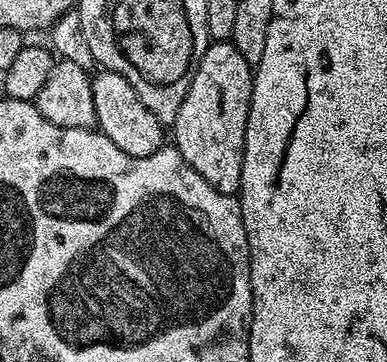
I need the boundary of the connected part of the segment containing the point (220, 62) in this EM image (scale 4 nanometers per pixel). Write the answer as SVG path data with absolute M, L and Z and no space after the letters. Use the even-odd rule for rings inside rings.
M227 40L209 43L202 62L198 62L192 76L190 90L184 96L176 119L170 125L170 136L174 147L186 158L186 162L214 190L227 196L236 196L242 182L242 158L246 122L252 101L253 65L238 54L238 50Z

